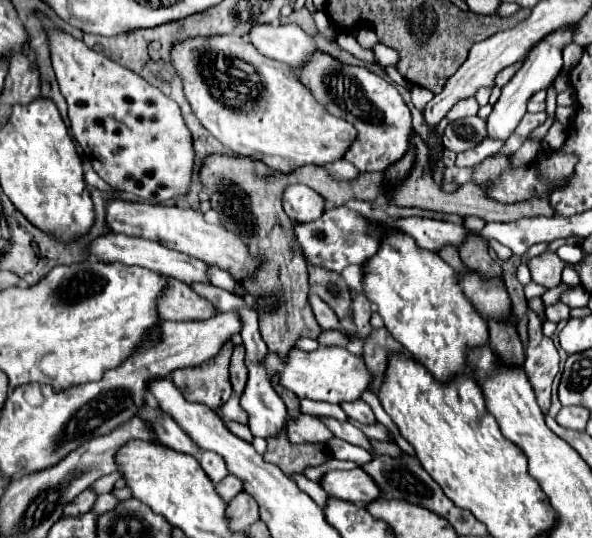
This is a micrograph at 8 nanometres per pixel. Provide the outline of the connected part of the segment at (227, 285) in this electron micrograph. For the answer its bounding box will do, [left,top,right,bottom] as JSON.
[207,265,233,291]

